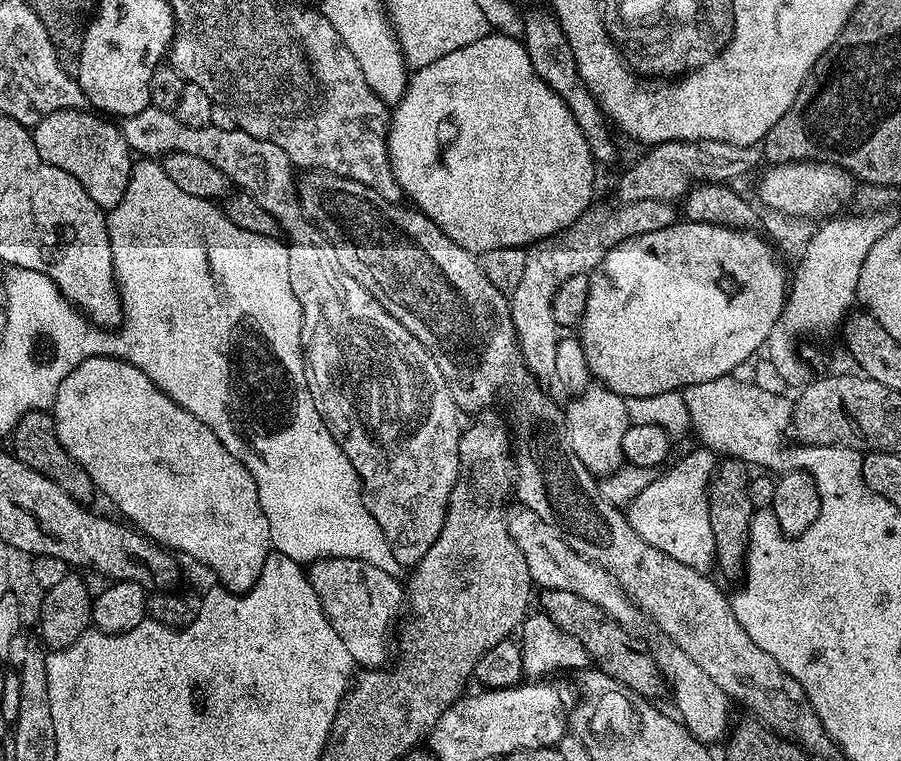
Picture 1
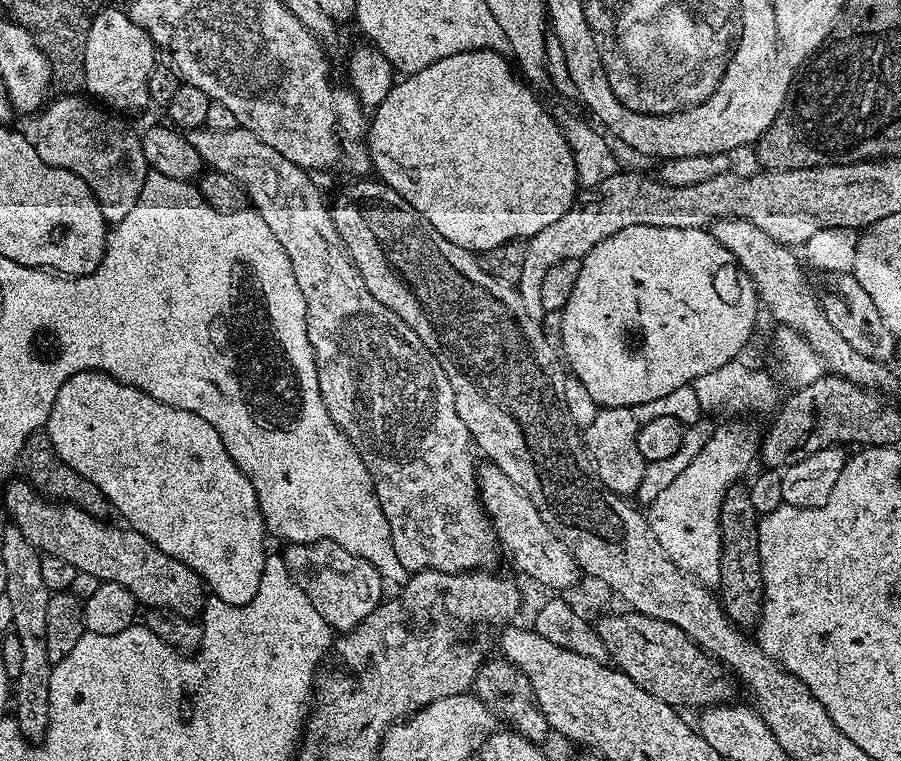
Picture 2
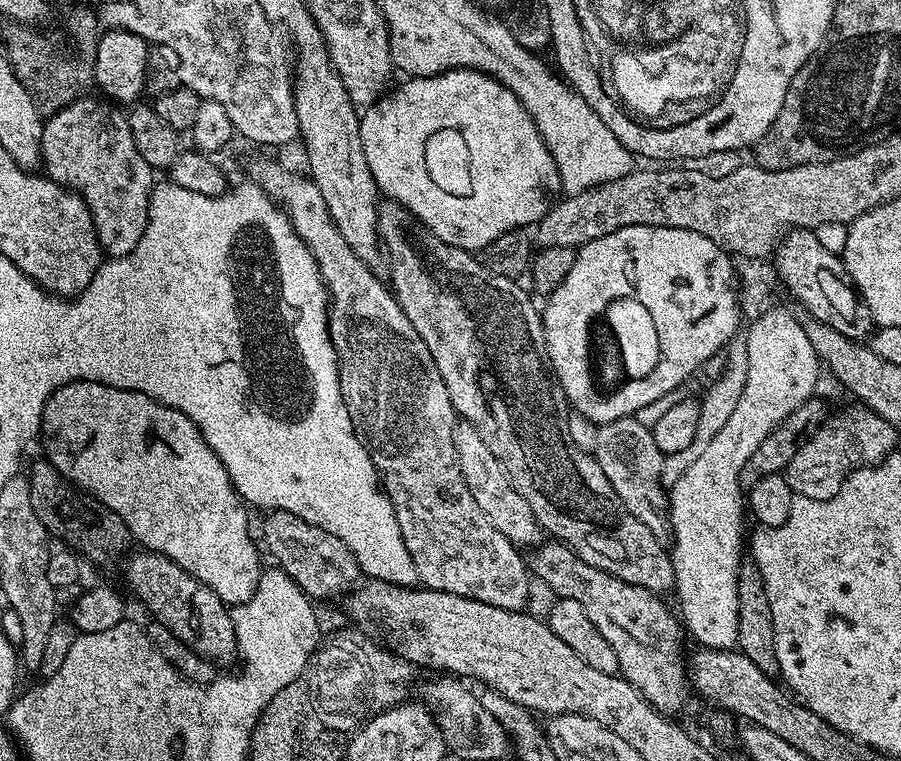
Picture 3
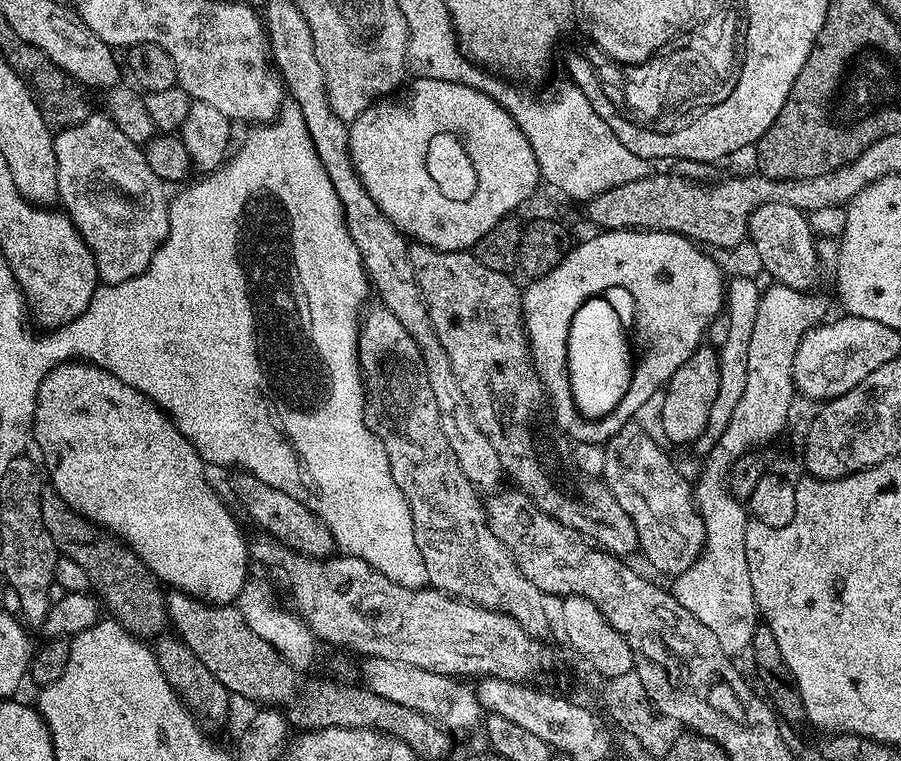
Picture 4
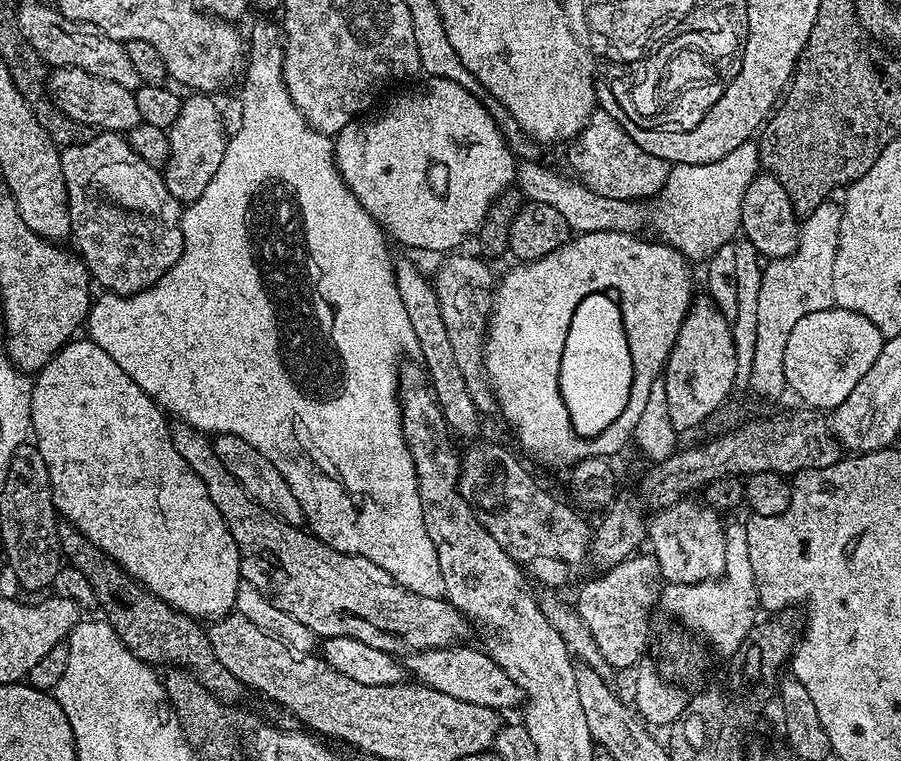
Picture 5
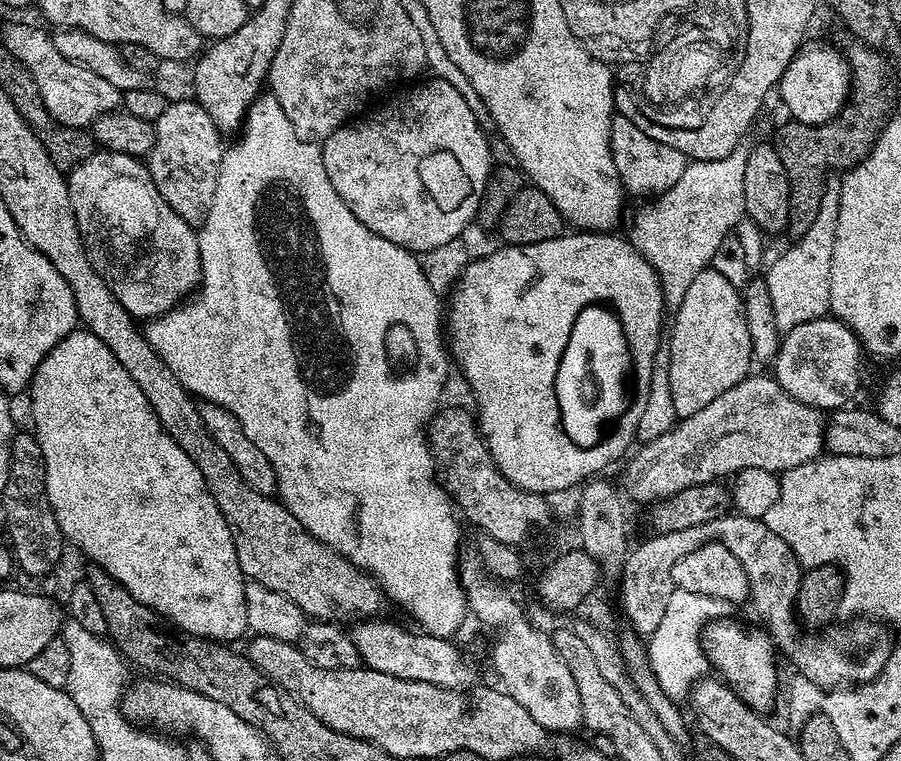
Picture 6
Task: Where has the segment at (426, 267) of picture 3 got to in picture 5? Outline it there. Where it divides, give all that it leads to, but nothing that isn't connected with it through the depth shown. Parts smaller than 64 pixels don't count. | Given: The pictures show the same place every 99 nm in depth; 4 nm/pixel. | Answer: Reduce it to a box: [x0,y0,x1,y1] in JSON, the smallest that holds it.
[434,254,498,414]

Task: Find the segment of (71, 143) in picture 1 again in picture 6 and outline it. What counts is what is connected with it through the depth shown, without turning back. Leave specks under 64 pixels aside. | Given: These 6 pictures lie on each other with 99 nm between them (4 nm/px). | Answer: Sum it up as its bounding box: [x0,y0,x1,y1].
[66,150,200,322]

